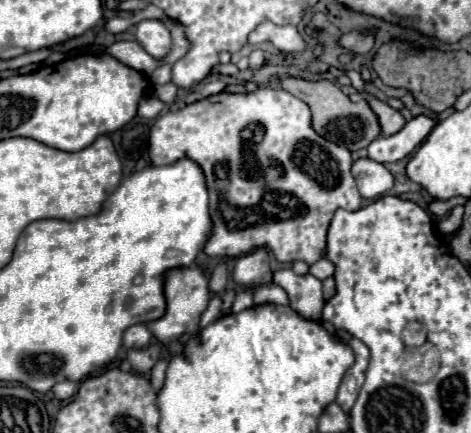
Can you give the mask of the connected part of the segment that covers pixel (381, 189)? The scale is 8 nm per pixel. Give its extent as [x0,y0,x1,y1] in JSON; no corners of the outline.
[352,157,394,201]

